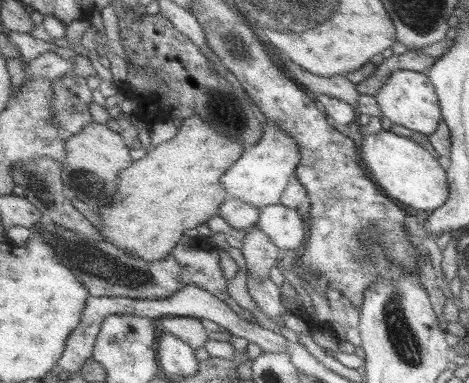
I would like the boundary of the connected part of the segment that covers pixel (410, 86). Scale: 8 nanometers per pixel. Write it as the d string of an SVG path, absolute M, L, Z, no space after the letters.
M399 70L391 75L391 80L381 88L376 96L382 116L394 124L406 126L415 132L435 134L444 122L442 103L430 76L423 71Z

